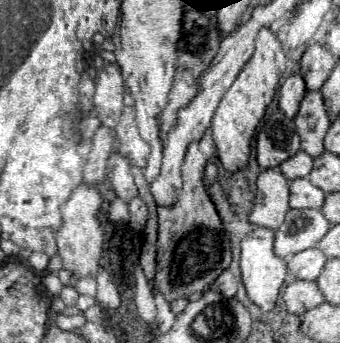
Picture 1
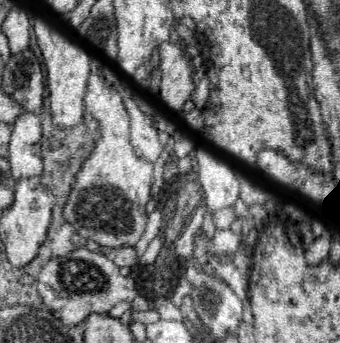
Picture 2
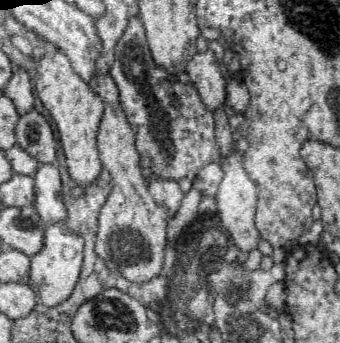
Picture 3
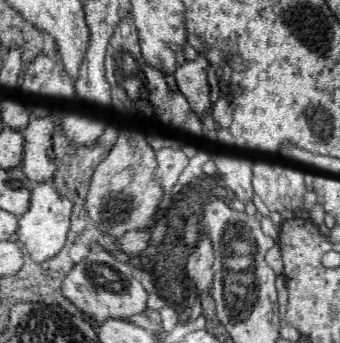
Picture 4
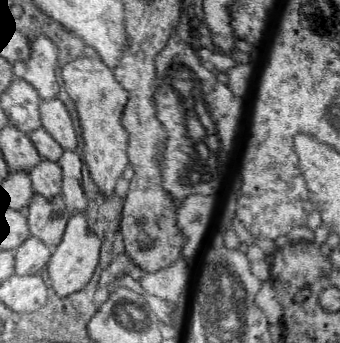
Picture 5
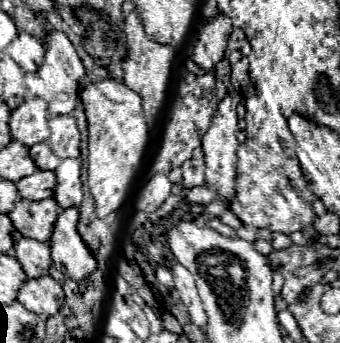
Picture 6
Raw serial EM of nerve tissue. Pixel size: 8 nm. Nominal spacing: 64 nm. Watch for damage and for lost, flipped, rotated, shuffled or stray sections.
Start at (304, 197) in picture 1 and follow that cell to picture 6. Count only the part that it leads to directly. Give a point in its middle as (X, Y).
(39, 187)

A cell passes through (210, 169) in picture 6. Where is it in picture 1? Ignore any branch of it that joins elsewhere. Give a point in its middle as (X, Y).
(79, 241)

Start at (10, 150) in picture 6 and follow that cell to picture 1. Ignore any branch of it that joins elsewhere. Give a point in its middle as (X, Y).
(328, 176)

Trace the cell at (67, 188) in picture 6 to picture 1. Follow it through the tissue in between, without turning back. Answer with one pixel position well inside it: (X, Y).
(269, 210)

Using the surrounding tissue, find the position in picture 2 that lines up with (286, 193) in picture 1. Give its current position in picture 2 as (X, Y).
(16, 141)

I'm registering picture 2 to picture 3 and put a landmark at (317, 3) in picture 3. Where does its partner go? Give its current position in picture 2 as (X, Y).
(283, 17)

